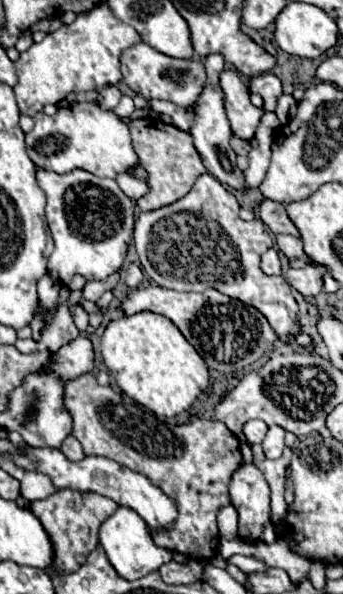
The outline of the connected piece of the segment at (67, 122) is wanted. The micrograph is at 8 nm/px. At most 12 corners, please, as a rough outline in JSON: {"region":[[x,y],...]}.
{"region":[[97,103],[41,111],[29,157],[55,173],[147,179],[129,127]]}

